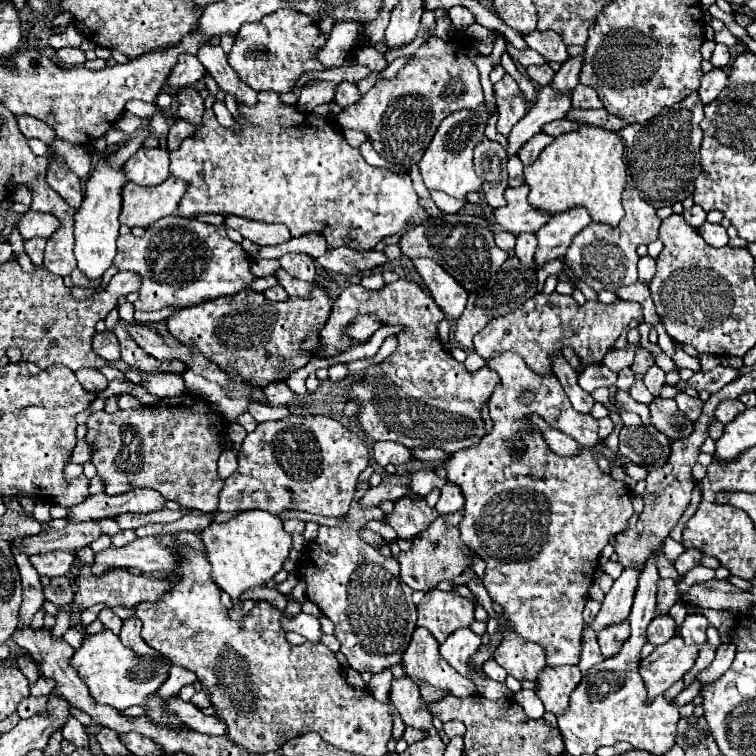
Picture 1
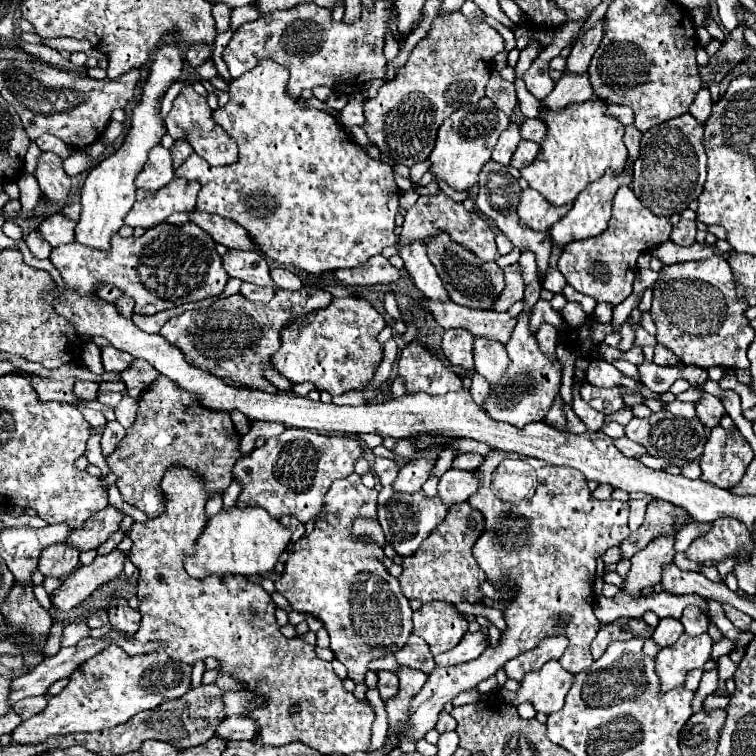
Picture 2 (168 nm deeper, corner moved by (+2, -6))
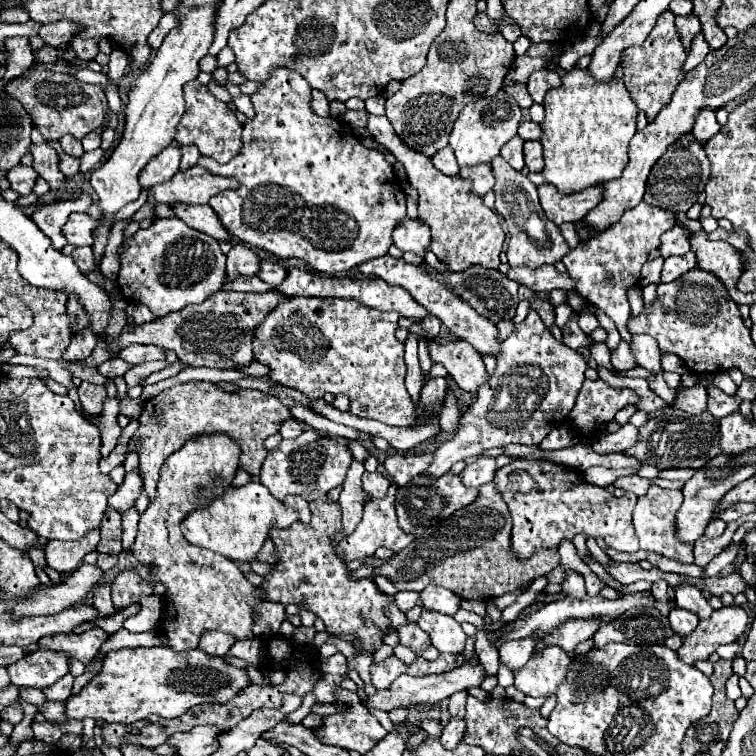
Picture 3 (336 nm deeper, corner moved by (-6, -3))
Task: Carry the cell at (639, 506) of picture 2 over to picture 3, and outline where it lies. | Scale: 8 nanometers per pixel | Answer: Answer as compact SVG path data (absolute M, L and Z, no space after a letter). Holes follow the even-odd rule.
M652 484L648 488L648 492L638 498L638 504L634 508L634 528L636 528L636 536L640 540L640 548L652 550L656 554L662 554L670 560L682 562L682 564L692 564L694 556L692 556L692 546L684 544L684 542L676 542L676 538L672 538L672 522L674 522L674 514L682 504L682 492L680 490L664 490L656 484Z

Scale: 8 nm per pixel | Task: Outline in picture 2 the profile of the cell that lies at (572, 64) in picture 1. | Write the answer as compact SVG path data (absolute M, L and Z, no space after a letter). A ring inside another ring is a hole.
M604 17L594 25L590 27L584 35L580 35L572 47L572 53L568 57L568 69L566 71L572 71L572 73L584 73L590 65L590 59L594 55L594 51L598 49L600 41L602 41L602 35L604 35Z

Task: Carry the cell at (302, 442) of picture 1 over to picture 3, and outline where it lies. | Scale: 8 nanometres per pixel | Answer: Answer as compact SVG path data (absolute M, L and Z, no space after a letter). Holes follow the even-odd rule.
M304 430L298 438L282 440L278 448L270 450L260 472L260 482L270 490L276 500L284 500L288 494L302 496L306 502L318 500L328 494L330 488L340 486L346 478L346 470L352 464L352 452L346 444L326 438L316 430Z

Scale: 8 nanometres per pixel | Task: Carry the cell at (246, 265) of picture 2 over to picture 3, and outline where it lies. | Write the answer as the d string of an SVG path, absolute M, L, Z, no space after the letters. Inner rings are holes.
M234 244L226 256L228 256L226 268L230 280L236 280L240 276L256 276L260 270L260 256L244 244Z

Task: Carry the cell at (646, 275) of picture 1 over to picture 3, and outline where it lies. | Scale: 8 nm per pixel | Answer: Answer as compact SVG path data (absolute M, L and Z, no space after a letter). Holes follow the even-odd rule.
M692 250L686 253L686 256L670 256L666 258L664 268L662 268L662 282L676 280L680 274L688 272L694 266L696 266L696 256Z

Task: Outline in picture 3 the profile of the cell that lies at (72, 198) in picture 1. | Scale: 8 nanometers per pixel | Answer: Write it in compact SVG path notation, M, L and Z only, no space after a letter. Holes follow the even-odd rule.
M40 144L40 146L30 146L30 152L34 156L32 168L50 184L52 190L58 190L66 184L66 176L60 172L60 158L58 152L50 144Z

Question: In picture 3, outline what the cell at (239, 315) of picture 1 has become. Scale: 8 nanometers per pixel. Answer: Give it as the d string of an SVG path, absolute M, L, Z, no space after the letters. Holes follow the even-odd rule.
M226 292L214 294L202 304L186 306L184 310L172 312L168 316L156 318L144 326L136 326L136 330L122 330L120 338L108 344L108 350L118 354L128 344L156 344L162 348L170 348L178 354L178 358L188 366L206 366L206 368L236 368L248 366L254 362L254 332L264 322L264 318L284 302L286 296L280 292L266 294L250 294L250 292Z

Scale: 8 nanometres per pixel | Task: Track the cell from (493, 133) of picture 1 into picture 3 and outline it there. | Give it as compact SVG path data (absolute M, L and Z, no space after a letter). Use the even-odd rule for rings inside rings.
M572 68L562 76L562 86L546 94L544 108L542 176L546 182L554 184L562 194L574 194L622 174L628 164L628 144L636 134L638 108L620 80L596 82L586 70Z

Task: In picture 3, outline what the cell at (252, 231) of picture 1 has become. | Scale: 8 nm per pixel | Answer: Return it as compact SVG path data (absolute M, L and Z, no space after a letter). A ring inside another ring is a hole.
M204 204L204 206L172 206L172 210L190 228L196 228L220 242L232 242L232 236L228 234L224 224L220 224L220 218L216 218L214 210L208 204Z

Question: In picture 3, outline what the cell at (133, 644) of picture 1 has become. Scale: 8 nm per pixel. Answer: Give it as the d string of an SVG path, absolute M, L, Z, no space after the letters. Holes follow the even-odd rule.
M124 570L112 582L112 602L116 608L124 608L130 604L140 604L144 598L152 594L152 586L144 582L132 570Z

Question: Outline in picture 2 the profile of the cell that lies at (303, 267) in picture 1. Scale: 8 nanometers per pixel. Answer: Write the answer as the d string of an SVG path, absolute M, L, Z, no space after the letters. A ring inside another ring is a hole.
M276 267L270 273L272 273L272 281L274 281L274 285L278 289L288 289L288 291L302 289L302 281L300 281L300 277L294 271L284 269L284 267Z

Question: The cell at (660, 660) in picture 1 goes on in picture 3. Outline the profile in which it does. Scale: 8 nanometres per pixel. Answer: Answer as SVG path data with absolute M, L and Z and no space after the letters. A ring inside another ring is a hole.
M724 606L716 610L712 618L702 620L692 634L682 638L678 658L684 664L708 660L718 646L734 642L748 628L748 624L748 614L740 606Z

